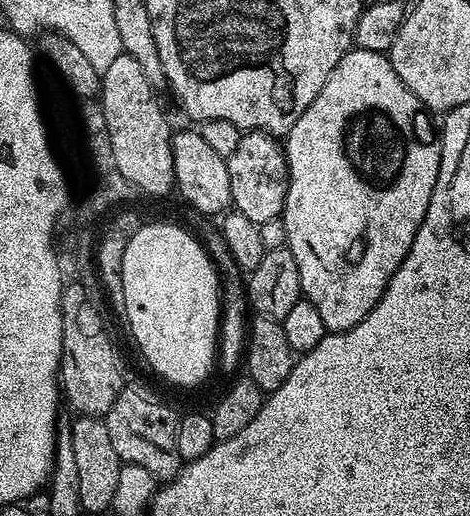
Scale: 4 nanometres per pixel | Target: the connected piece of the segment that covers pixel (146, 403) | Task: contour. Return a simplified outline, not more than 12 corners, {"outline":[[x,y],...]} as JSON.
{"outline":[[124,389],[104,418],[123,463],[169,481],[179,416]]}

